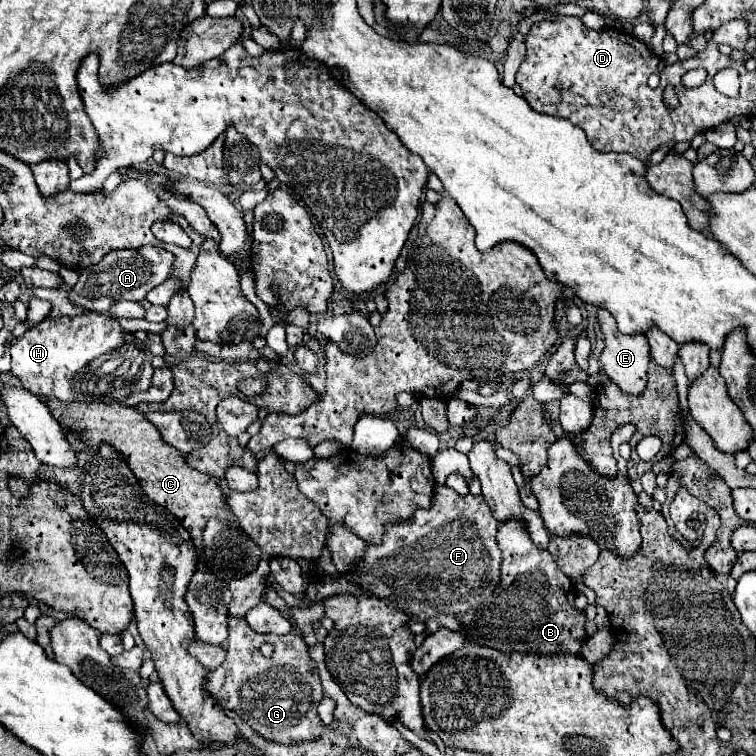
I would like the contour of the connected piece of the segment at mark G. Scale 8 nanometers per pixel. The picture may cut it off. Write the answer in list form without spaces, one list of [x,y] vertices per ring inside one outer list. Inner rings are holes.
[[[228,615],[226,643],[226,661],[206,675],[206,693],[212,695],[222,709],[236,713],[240,711],[242,721],[268,741],[296,745],[318,739],[324,725],[316,713],[316,707],[324,695],[316,663],[312,661],[304,639],[296,631],[288,635],[256,633],[244,617]],[[266,641],[276,647],[276,659],[262,657],[258,647]]]

